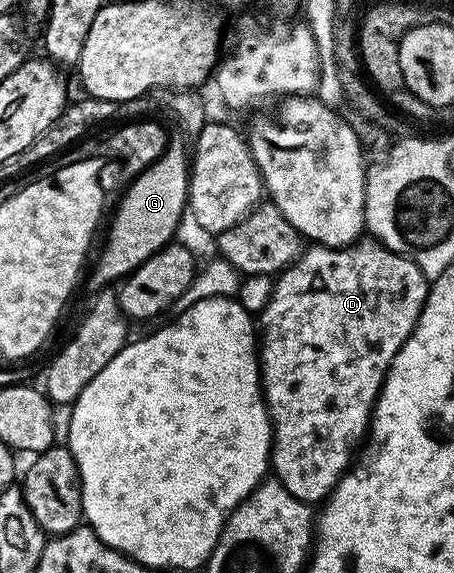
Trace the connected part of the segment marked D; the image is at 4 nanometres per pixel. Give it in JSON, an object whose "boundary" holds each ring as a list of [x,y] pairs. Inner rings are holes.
{"boundary":[[[360,239],[353,245],[346,245],[343,249],[331,249],[328,245],[308,244],[303,254],[289,268],[275,277],[273,299],[269,301],[261,315],[261,384],[267,408],[271,414],[271,460],[269,465],[273,470],[274,480],[281,482],[285,491],[289,491],[289,495],[293,495],[299,501],[322,503],[331,496],[344,473],[350,470],[353,464],[353,454],[368,436],[371,428],[371,414],[375,412],[375,401],[383,389],[383,381],[387,377],[389,367],[397,351],[401,351],[401,347],[415,330],[421,311],[427,306],[428,288],[429,279],[420,271],[417,263],[413,263],[399,253],[394,253],[389,247],[385,247],[374,239]]]}

